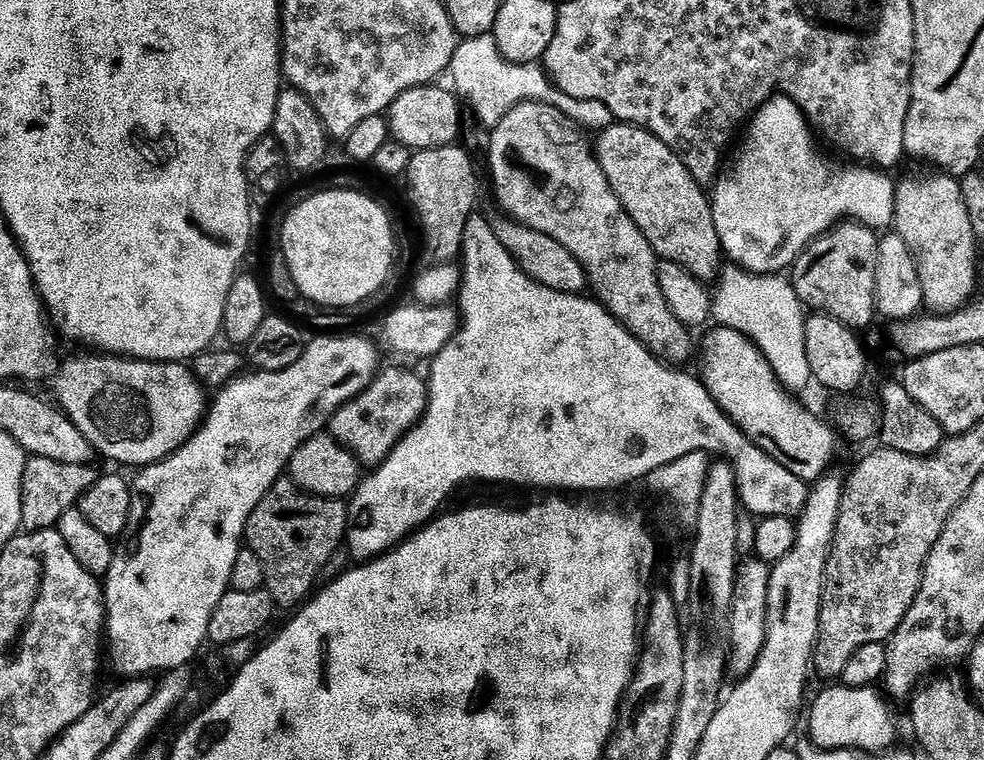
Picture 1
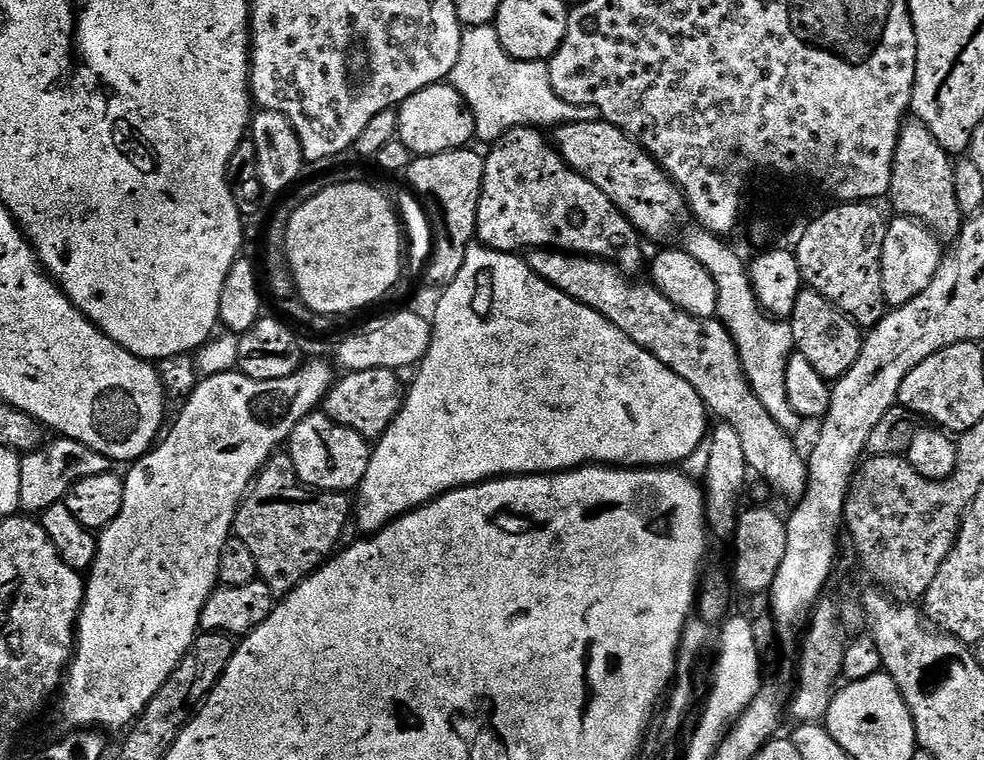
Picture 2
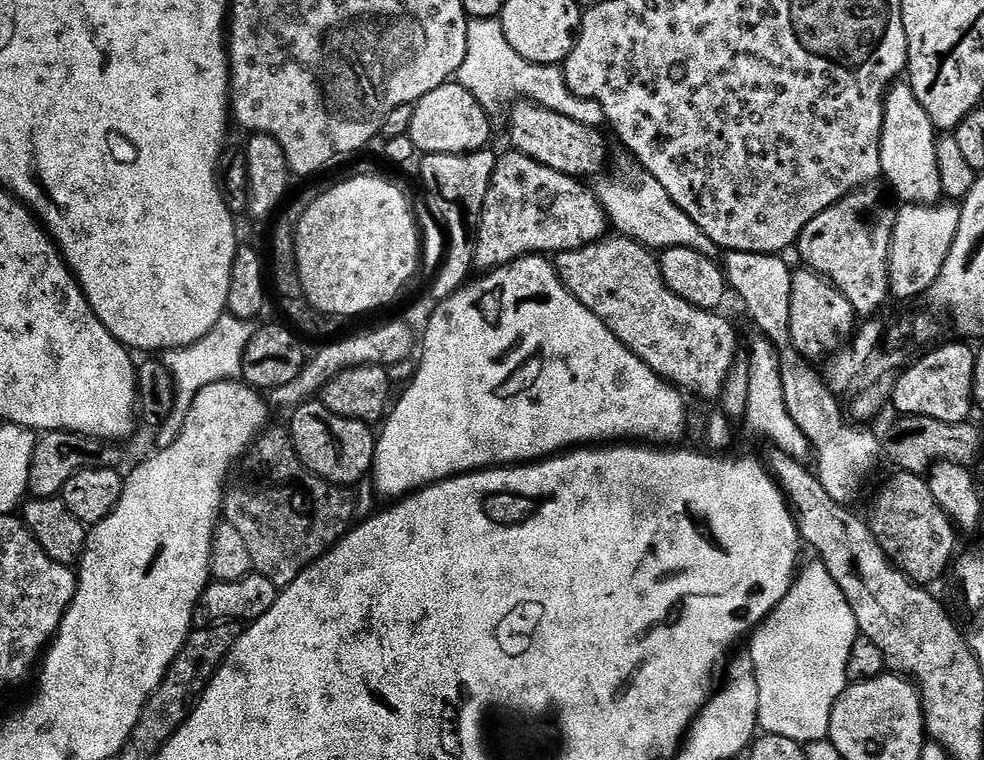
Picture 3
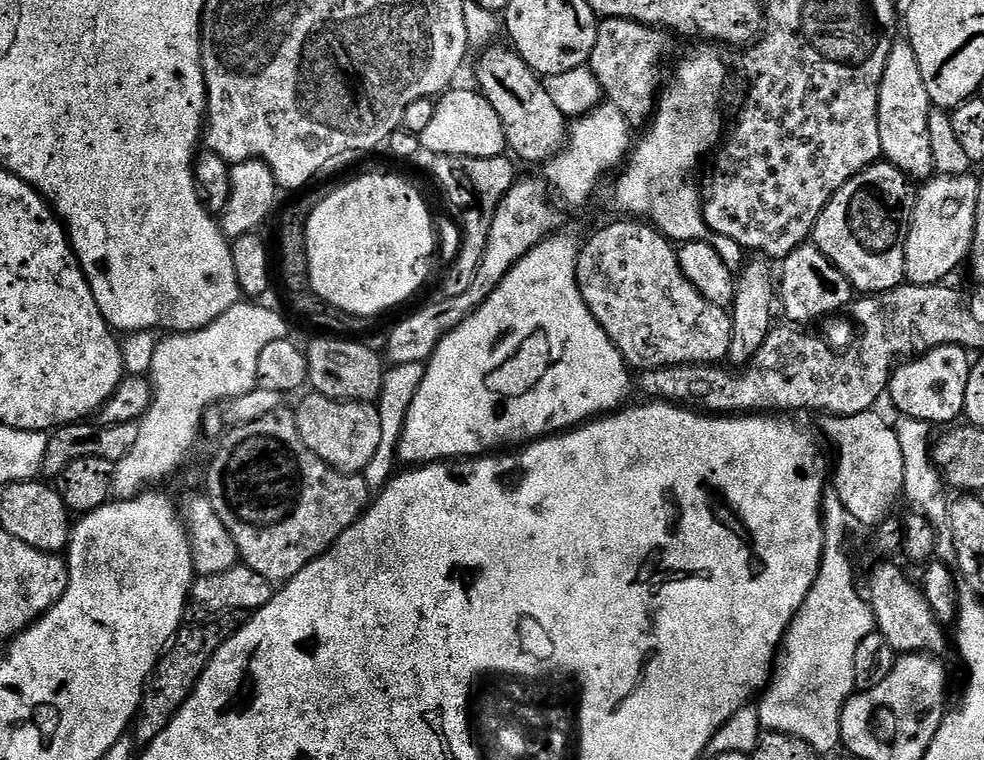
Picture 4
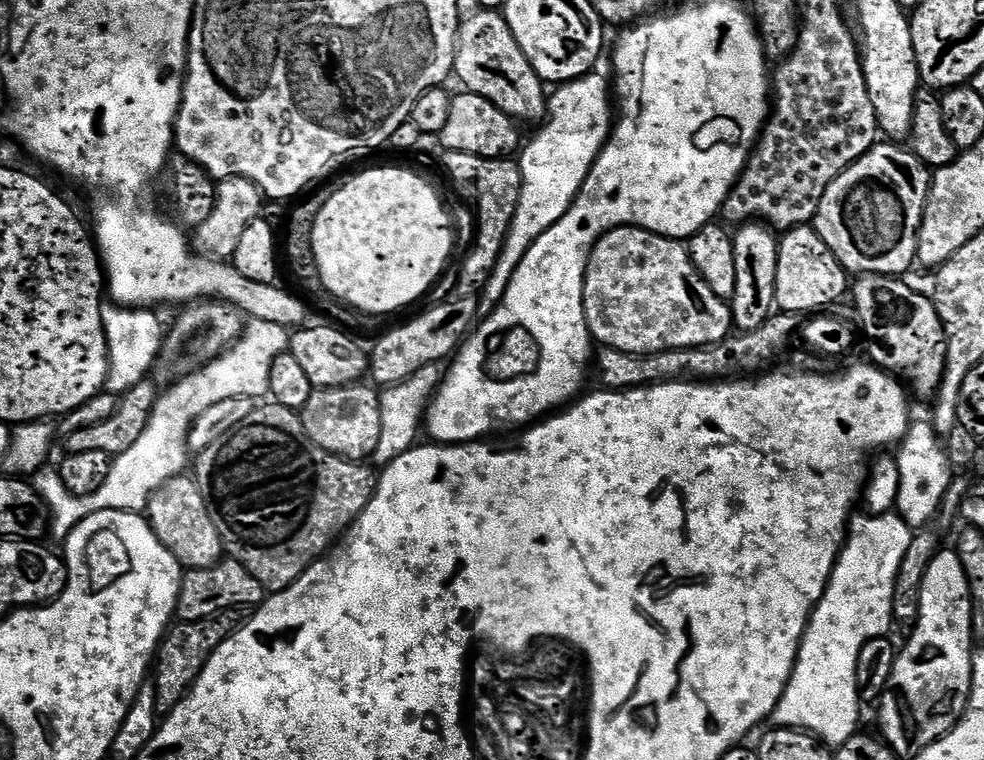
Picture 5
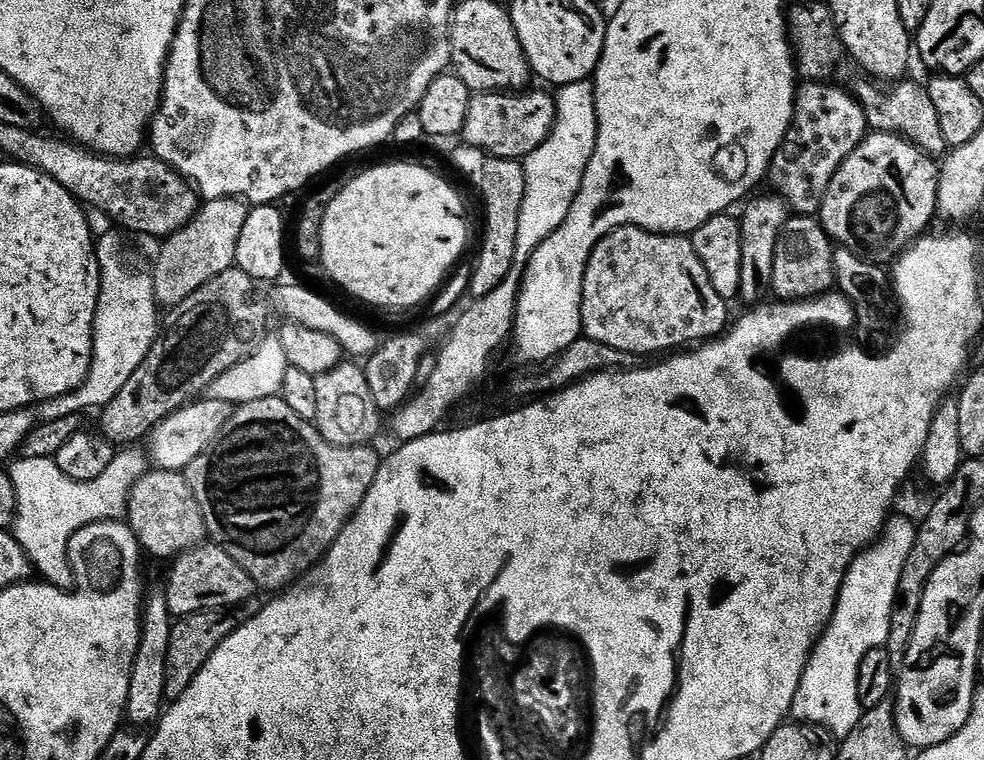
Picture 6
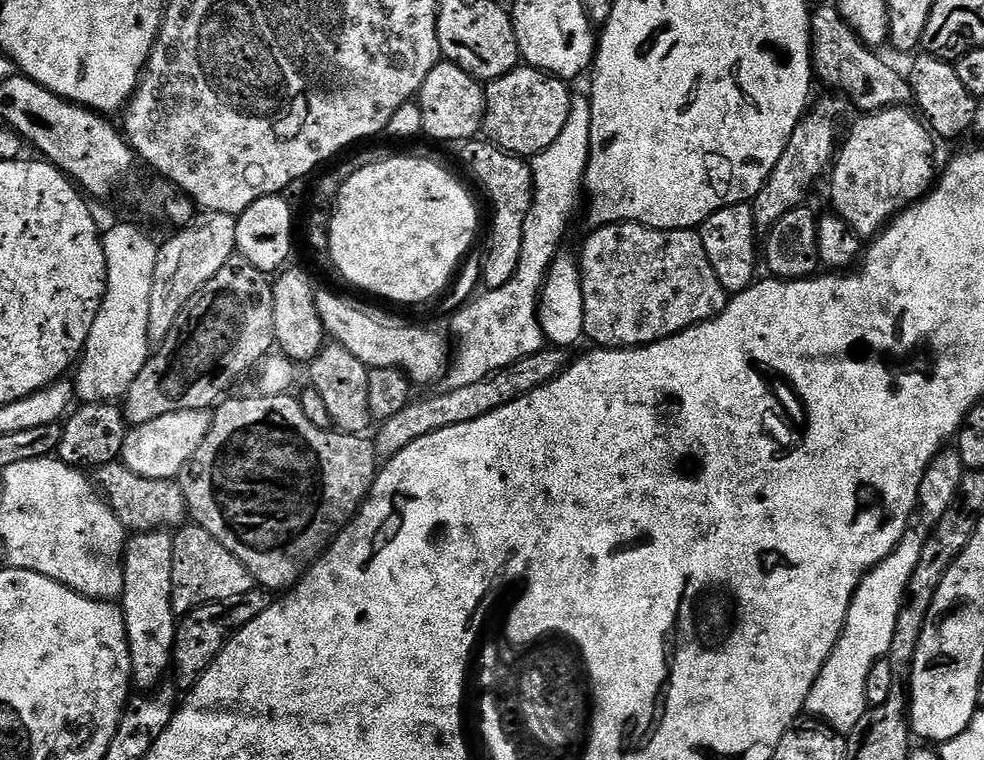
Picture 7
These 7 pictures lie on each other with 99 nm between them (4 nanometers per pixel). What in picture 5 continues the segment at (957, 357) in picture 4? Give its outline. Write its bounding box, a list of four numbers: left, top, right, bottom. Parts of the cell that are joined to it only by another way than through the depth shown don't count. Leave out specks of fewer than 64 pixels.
[850,276,948,401]

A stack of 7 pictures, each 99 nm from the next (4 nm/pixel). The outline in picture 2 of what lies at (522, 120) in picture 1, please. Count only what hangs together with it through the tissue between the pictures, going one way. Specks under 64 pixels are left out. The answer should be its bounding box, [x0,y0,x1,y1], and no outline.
[476,126,646,274]

